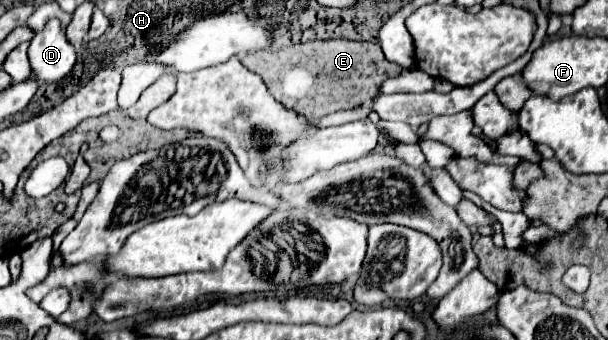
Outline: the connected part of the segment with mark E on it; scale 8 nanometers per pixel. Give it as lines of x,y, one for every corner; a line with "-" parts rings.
347,39
299,43
299,45
285,47
281,51
259,51
259,53
241,57
241,61
247,69
261,75
267,89
271,89
271,95
279,103
283,103
287,109
293,109
295,113
299,113
307,119
319,119
325,113
333,113
339,109
355,109
355,107
363,105
365,101
373,101
377,95
381,95
379,83
383,83
387,77
397,77
397,73
403,71
403,69
399,69
399,65
385,59
385,55
377,43
347,41

